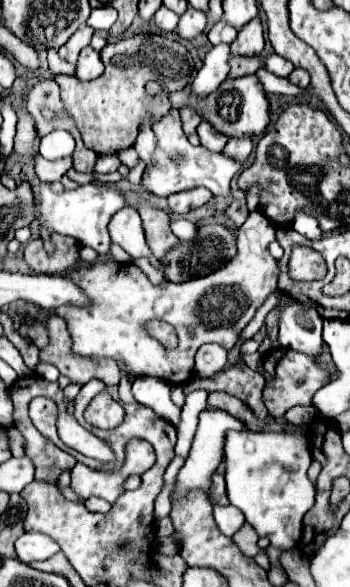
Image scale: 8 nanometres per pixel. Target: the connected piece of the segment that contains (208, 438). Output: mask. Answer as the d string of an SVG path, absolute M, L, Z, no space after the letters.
M212 409L212 411L200 413L200 425L198 425L198 431L196 431L190 455L188 455L184 467L180 469L180 475L178 475L178 481L176 481L176 487L174 487L172 495L184 495L190 489L210 491L210 477L216 471L216 467L220 465L222 455L224 455L224 451L222 451L222 447L224 447L224 435L226 435L228 429L242 429L242 427L244 427L244 423L238 421L236 417L228 415L226 411Z

